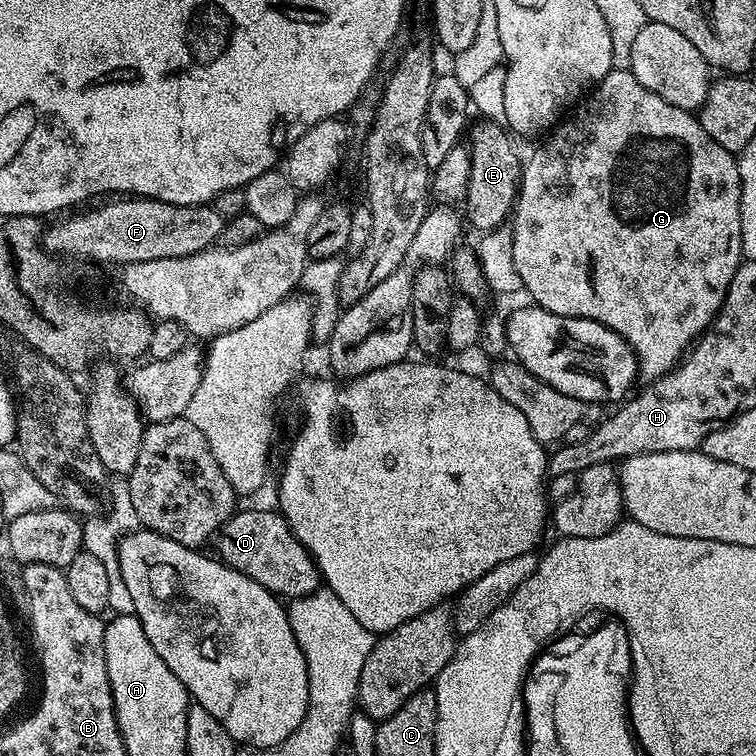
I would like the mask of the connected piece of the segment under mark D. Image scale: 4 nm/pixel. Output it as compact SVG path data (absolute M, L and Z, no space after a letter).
M248 508L233 512L215 537L215 555L234 570L254 578L266 590L281 598L308 596L321 587L322 577L316 559L292 532L292 527L279 511Z

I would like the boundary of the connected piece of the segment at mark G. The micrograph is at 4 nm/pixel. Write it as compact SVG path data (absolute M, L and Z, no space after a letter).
M613 68L607 72L572 114L568 121L565 119L551 129L550 135L543 141L545 144L529 160L527 157L523 165L520 191L510 217L514 270L518 270L523 291L527 294L529 292L539 307L554 314L593 320L614 330L636 351L639 375L643 379L645 376L645 381L648 382L658 380L680 363L693 343L712 325L712 319L720 313L730 282L742 263L744 251L740 221L740 161L733 152L718 146L718 142L714 142L714 138L710 138L710 134L702 130L699 119L693 113L646 90L646 86L642 86L642 82L638 82L638 78L634 78L634 74L627 68Z

